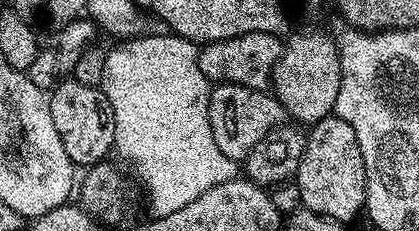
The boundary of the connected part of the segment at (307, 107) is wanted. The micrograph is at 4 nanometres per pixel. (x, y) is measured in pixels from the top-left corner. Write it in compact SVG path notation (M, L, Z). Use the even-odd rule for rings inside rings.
M313 30L310 34L297 34L293 47L286 49L275 64L271 79L271 93L278 98L286 115L294 123L312 124L330 117L333 105L339 96L341 68L337 64L338 43L329 34Z

